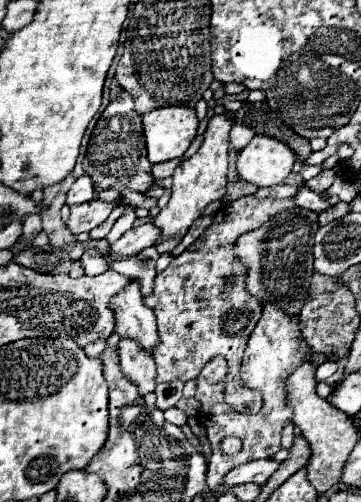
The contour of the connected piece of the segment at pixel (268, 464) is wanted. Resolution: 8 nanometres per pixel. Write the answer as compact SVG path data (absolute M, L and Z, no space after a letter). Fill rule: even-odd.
M263 458L263 460L253 460L247 464L241 464L237 468L233 468L227 476L225 476L225 484L233 486L233 484L247 484L247 482L255 482L259 486L263 486L269 476L281 466L281 462L273 460L273 458Z

